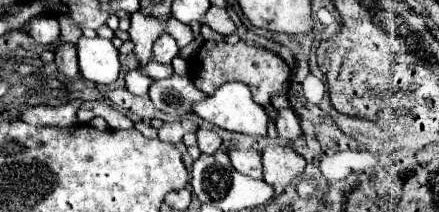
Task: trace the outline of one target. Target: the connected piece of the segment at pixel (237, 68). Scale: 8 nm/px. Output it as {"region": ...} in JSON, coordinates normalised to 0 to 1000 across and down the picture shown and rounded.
{"region":[[[551,189],[528,217],[515,198],[465,198],[451,255],[433,283],[433,311],[437,311],[437,377],[446,415],[456,415],[465,443],[474,453],[487,443],[515,387],[551,387],[569,406],[574,462],[588,491],[606,491],[661,358],[656,302],[633,255],[597,217],[565,217]]]}

